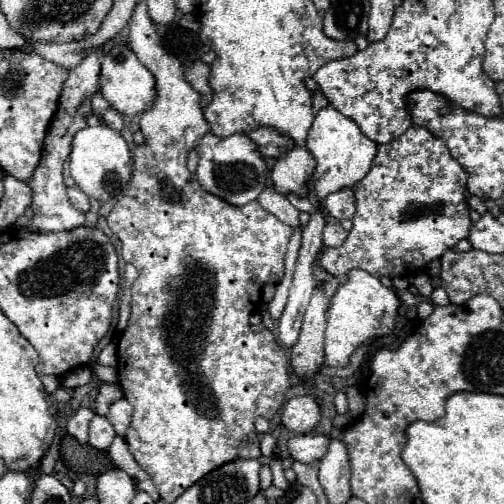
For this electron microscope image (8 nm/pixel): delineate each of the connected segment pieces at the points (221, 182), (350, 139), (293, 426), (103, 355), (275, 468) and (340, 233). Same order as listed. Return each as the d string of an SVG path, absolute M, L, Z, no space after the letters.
M206 134L200 144L198 144L198 170L196 170L196 178L200 182L200 186L226 200L232 206L244 206L252 200L256 200L260 196L260 192L266 188L268 182L268 164L264 162L262 154L256 148L256 142L248 138L248 134L234 134L228 138L220 138L214 134Z
M326 106L314 118L314 124L312 124L312 128L308 132L308 140L306 140L306 150L316 160L312 180L314 180L316 196L322 202L330 192L336 192L342 188L352 188L356 182L360 182L368 174L372 160L376 156L376 142L372 142L368 136L364 136L354 120L346 118L336 108Z
M312 394L290 398L282 410L282 424L288 430L306 434L320 422L320 406Z
M108 344L108 346L100 352L98 362L104 364L104 366L116 366L116 346L114 346L114 344Z
M272 462L272 464L270 464L270 470L272 470L272 484L274 484L276 488L280 488L280 490L286 490L286 488L288 488L288 482L286 482L286 478L284 478L284 468L282 468L282 464Z
M328 222L322 238L324 238L324 246L328 246L328 248L342 246L344 240L346 240L346 230L338 222Z

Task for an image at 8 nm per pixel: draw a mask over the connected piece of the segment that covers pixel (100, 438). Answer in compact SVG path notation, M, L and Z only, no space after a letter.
M96 414L92 424L90 424L90 446L104 452L112 444L114 436L116 436L116 432L114 432L112 424L104 416Z

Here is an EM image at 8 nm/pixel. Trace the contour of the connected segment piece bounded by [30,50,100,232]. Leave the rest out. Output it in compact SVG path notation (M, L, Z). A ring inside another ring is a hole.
M90 50L88 56L70 70L68 80L64 82L62 88L62 96L60 96L60 104L58 104L58 112L52 118L52 124L48 128L46 140L44 140L44 148L42 148L42 158L40 164L36 166L36 172L30 180L30 186L34 190L34 202L32 202L32 230L34 232L66 232L66 230L74 230L78 226L84 226L84 214L80 210L76 210L68 196L66 196L66 186L64 186L63 166L70 154L70 144L74 134L88 126L88 120L84 118L84 112L90 110L90 98L94 96L96 88L98 88L98 76L100 76L100 60L98 60L98 52Z

